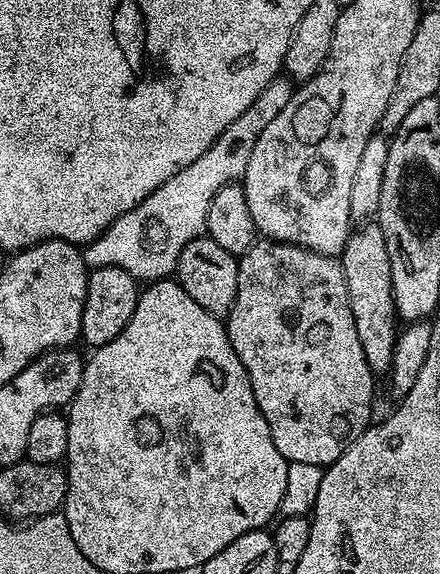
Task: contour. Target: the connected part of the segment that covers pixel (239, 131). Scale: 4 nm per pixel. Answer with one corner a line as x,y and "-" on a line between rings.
277,77
258,93
256,103
242,113
239,123
223,131
198,157
186,165
170,181
162,181
150,197
146,197
134,209
122,213
108,226
108,230
99,239
83,248
84,264
90,269
97,267
117,267
126,269
130,277
137,281
155,281
175,276
178,257
182,257
182,249
190,245
199,235
206,232
206,213
210,213
210,201
214,201
214,193
227,183
243,180
246,165
250,165
250,153
254,153
254,145
258,137
262,137
262,129
282,113
294,90
293,80

